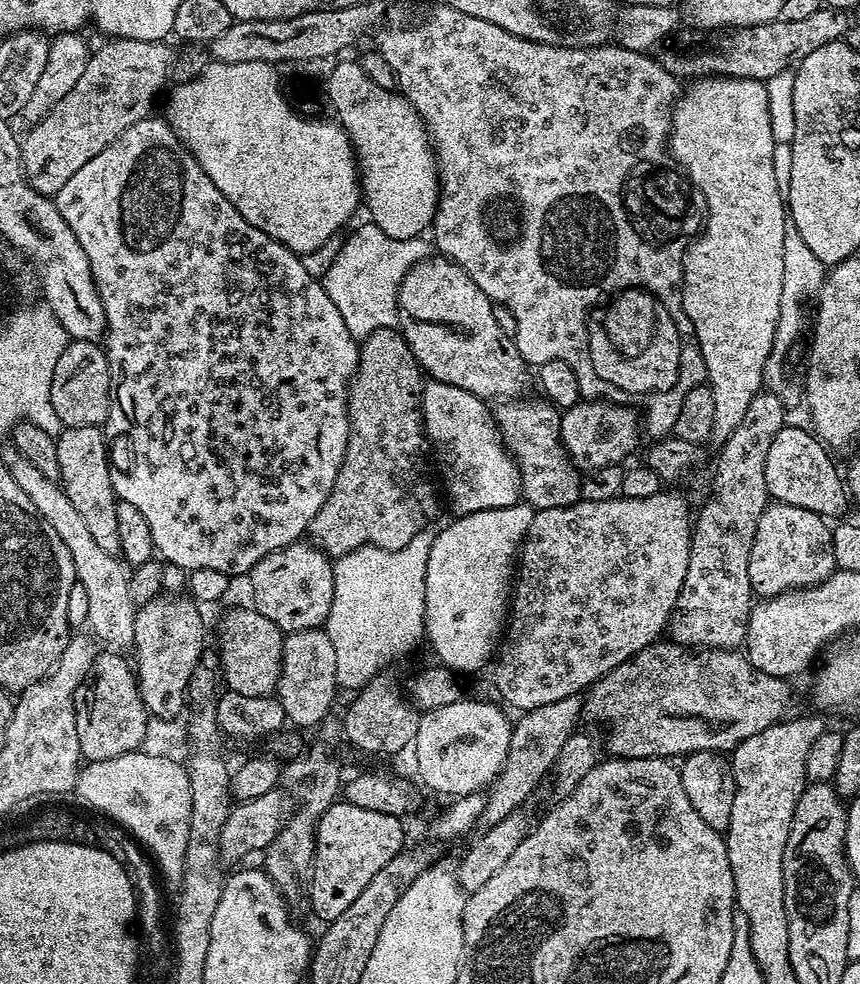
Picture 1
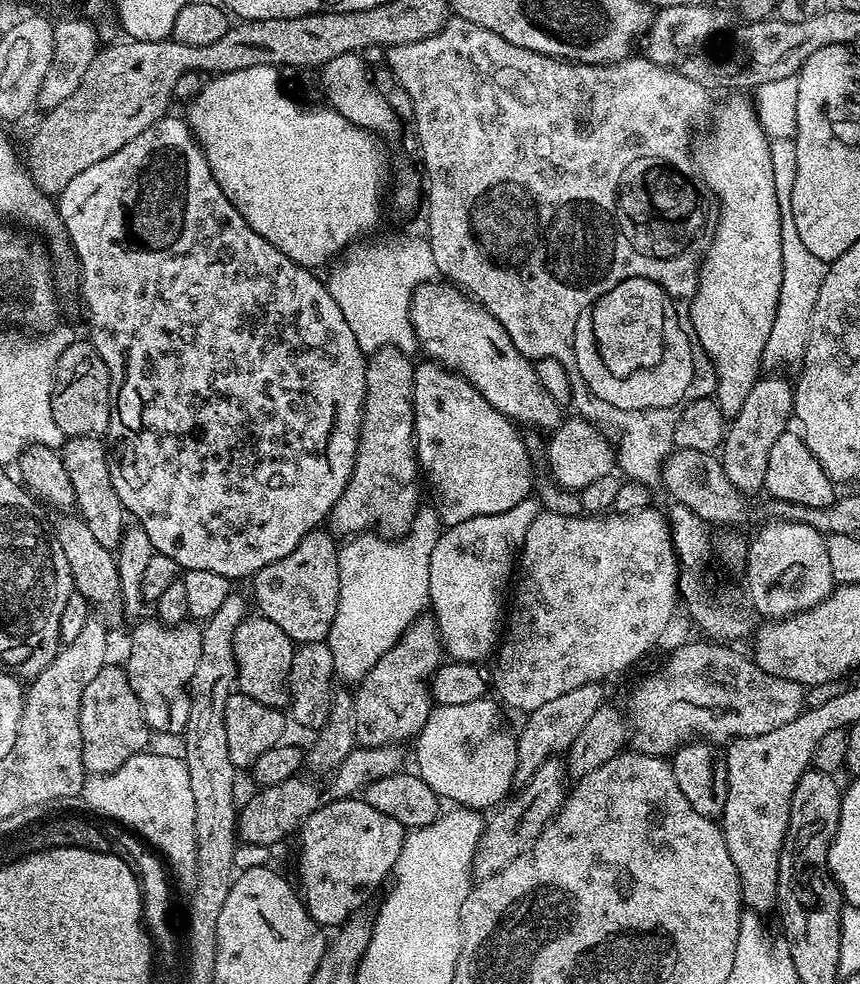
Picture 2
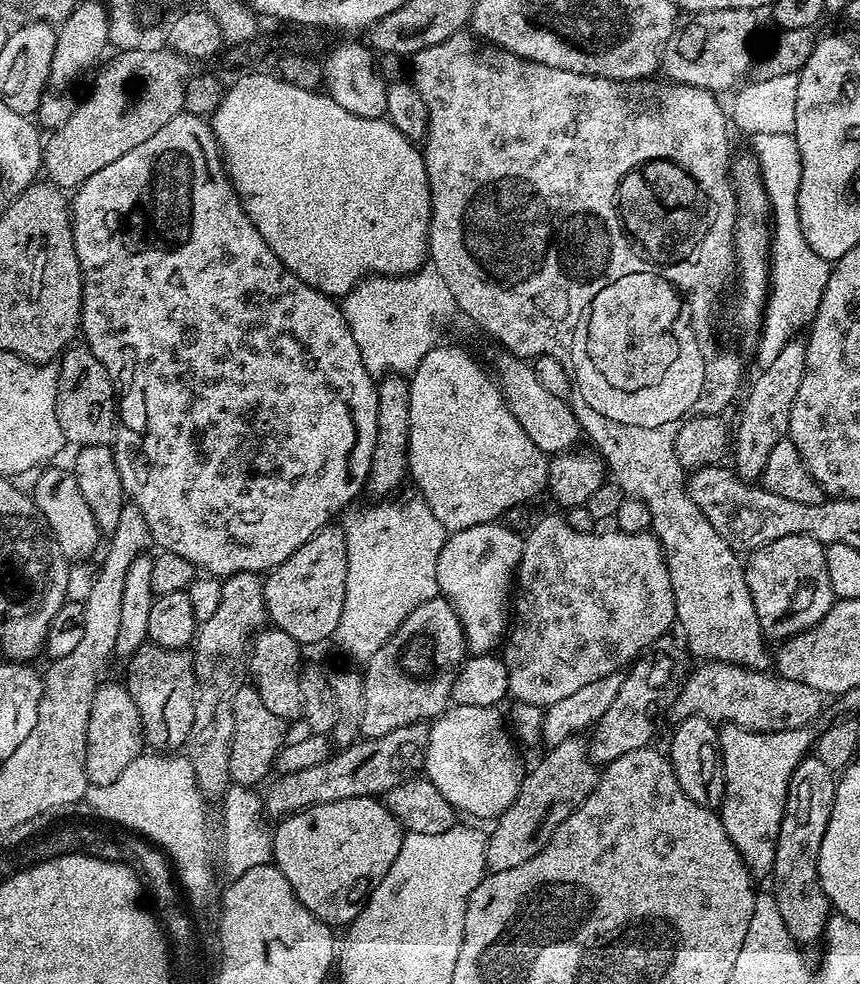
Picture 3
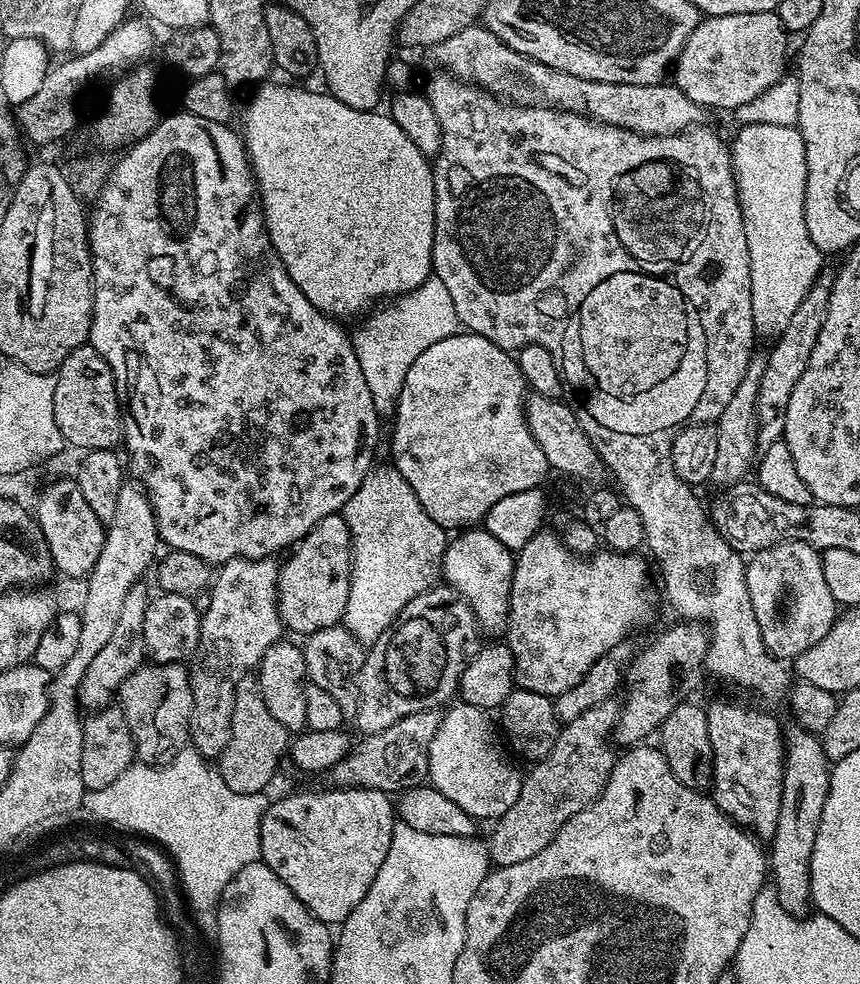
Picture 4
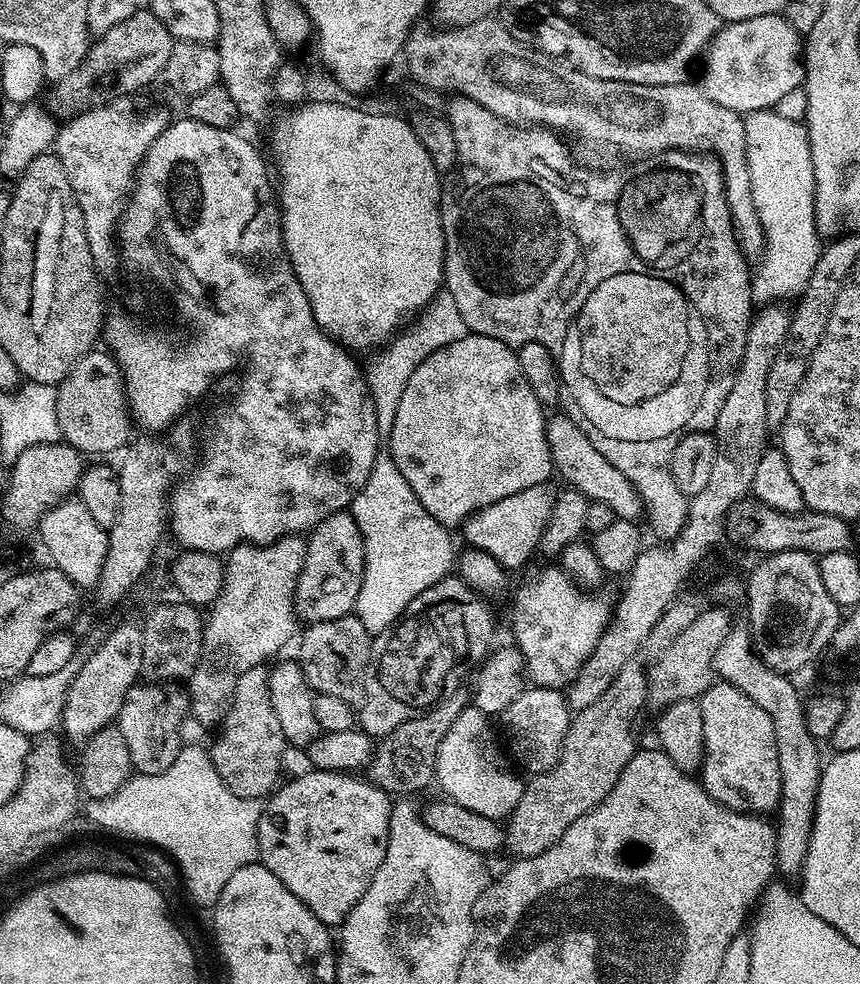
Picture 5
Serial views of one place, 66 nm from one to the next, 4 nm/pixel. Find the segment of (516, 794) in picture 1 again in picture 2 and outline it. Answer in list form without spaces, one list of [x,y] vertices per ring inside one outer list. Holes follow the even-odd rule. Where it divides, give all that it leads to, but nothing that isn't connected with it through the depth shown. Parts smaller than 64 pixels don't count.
[[[603,683],[587,684],[578,686],[578,690],[569,690],[566,694],[561,694],[559,698],[554,698],[550,702],[538,706],[538,710],[527,713],[524,729],[519,729],[516,737],[516,749],[518,758],[516,759],[516,784],[524,785],[526,781],[542,766],[542,762],[559,757],[567,753],[569,746],[578,738],[579,732],[586,727],[586,722],[590,722],[590,717],[606,703]]]

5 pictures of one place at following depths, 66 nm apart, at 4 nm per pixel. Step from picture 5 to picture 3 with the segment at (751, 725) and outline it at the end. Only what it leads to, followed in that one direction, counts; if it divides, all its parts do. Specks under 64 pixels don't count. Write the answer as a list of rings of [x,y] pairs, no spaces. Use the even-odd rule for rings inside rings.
[[[724,724],[719,729],[720,757],[724,763],[724,800],[718,815],[730,842],[740,855],[740,861],[747,866],[753,877],[767,877],[774,866],[774,854],[778,846],[778,830],[786,810],[786,798],[790,790],[790,778],[805,756],[813,751],[817,733],[811,727],[782,730],[781,732],[751,732],[736,724]]]

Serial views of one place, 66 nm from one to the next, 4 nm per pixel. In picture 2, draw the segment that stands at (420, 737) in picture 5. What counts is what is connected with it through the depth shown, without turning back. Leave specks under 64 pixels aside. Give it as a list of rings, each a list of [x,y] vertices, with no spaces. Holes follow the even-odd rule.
[[[387,744],[386,746],[374,746],[373,748],[361,748],[359,746],[352,749],[350,754],[346,754],[343,762],[332,769],[328,780],[328,792],[319,784],[319,779],[309,778],[304,774],[297,774],[286,778],[286,782],[278,782],[274,786],[263,786],[248,801],[243,801],[242,807],[239,809],[236,817],[236,830],[239,839],[244,844],[261,844],[263,848],[271,849],[272,844],[276,844],[279,840],[284,840],[288,835],[295,833],[303,824],[306,818],[310,818],[310,814],[314,814],[314,810],[318,810],[329,800],[346,800],[355,797],[357,794],[363,793],[366,786],[370,786],[370,782],[378,782],[380,778],[390,778],[395,772],[401,771],[405,767],[404,751],[405,749],[399,744]]]

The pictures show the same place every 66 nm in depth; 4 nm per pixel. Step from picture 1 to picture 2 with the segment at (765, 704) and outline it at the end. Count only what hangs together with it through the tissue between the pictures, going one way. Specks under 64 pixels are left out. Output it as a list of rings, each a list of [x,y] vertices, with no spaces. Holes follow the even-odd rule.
[[[703,642],[704,644],[684,644],[668,656],[661,666],[636,693],[626,707],[626,716],[630,721],[630,744],[642,754],[661,758],[671,757],[672,753],[689,740],[709,742],[731,742],[740,736],[770,734],[770,730],[779,730],[786,722],[794,722],[798,714],[806,707],[804,701],[805,685],[790,682],[790,678],[778,678],[766,674],[756,665],[751,655],[743,656],[739,647],[724,642]]]

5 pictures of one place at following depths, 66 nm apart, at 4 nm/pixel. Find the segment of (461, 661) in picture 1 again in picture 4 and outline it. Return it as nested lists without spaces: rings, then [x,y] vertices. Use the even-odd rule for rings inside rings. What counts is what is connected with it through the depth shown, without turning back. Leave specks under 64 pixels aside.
[[[464,530],[453,535],[444,551],[442,576],[447,587],[453,588],[474,610],[481,633],[496,638],[507,633],[514,552],[485,530]]]

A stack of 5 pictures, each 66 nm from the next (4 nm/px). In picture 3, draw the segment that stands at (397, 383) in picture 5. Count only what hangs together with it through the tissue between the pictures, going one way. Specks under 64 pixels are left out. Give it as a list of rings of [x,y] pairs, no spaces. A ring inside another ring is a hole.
[[[431,266],[419,268],[411,276],[369,274],[345,294],[342,307],[346,326],[350,326],[350,334],[354,334],[358,354],[362,354],[362,366],[366,366],[366,370],[374,378],[383,378],[389,374],[411,374],[418,362],[422,362],[422,358],[426,358],[426,354],[437,347],[441,339],[440,327],[450,323],[452,315],[457,315],[458,312],[454,294],[450,294],[450,286],[446,286],[442,274],[438,274],[438,270]]]

